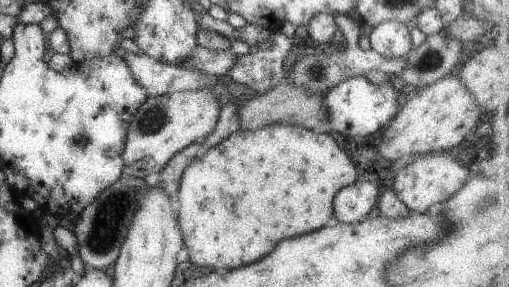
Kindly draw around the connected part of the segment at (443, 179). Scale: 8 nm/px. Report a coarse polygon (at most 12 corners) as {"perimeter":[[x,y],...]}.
{"perimeter":[[426,153],[392,175],[409,211],[442,204],[470,177],[466,161]]}

